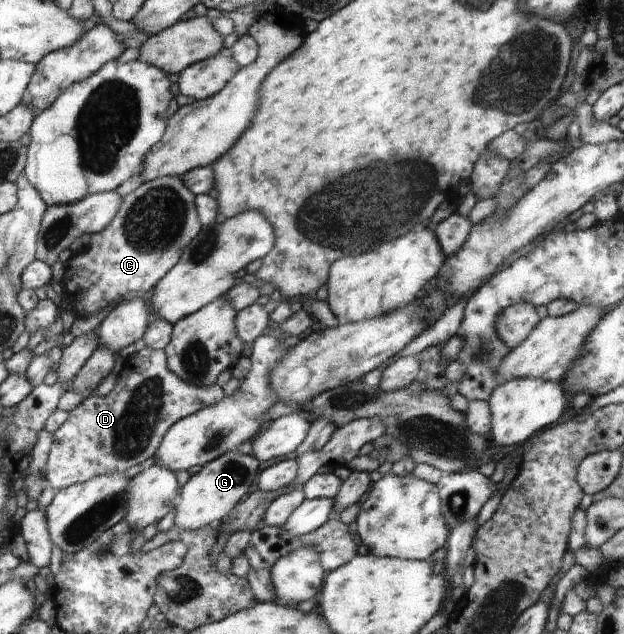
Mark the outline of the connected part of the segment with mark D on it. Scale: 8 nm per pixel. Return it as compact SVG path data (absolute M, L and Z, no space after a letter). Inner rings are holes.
M147 346L132 355L118 375L116 386L106 396L86 397L53 435L53 444L46 462L47 483L55 491L63 490L78 482L86 482L96 476L110 476L114 472L125 472L130 467L142 464L158 452L160 442L176 422L198 413L206 406L218 404L225 394L216 383L212 386L192 386L176 376L167 366L166 352Z

